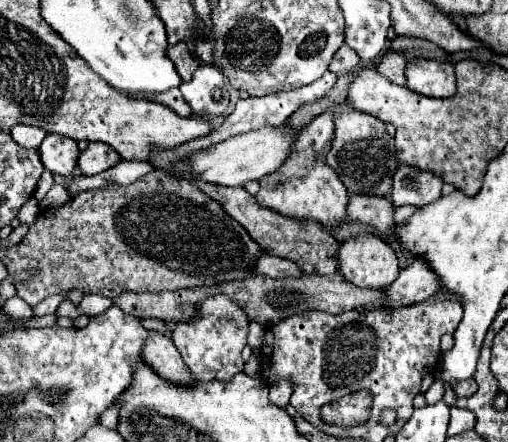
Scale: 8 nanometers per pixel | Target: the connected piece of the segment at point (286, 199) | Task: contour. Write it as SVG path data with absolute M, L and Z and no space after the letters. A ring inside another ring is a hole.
M333 110L317 116L311 124L301 128L295 136L295 142L291 146L289 156L283 160L279 170L263 176L259 180L259 192L257 192L257 202L265 208L277 210L285 216L295 216L295 218L311 218L317 220L329 228L337 228L343 218L345 218L345 208L347 208L347 188L339 180L331 168L327 168L323 156L327 154L327 148L331 146L331 136L333 136Z

